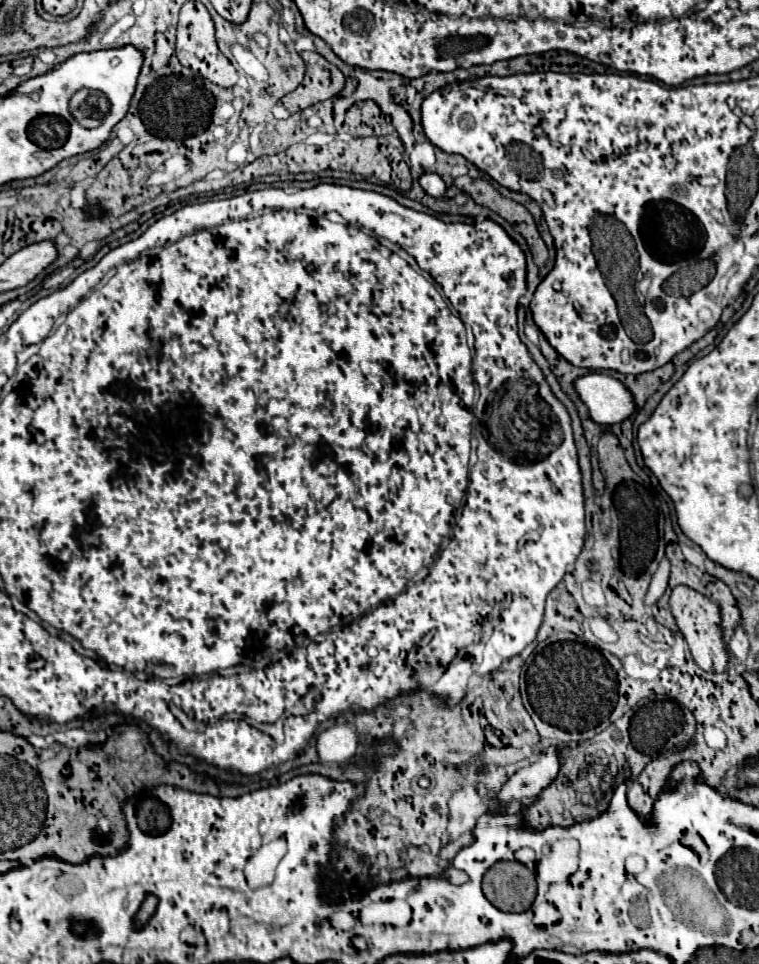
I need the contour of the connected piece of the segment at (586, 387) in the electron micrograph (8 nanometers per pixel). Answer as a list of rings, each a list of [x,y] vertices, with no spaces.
[[[589,373],[575,381],[575,389],[599,425],[621,423],[635,411],[633,395],[611,375]]]

